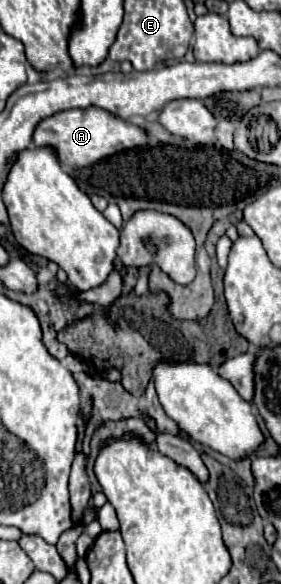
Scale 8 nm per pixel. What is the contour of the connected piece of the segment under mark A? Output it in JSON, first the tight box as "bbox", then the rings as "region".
{"bbox":[34,107,148,172],"region":[[[86,107],[86,109],[60,111],[52,117],[42,119],[34,131],[34,143],[38,147],[44,147],[44,145],[54,147],[62,167],[66,171],[72,172],[76,169],[88,167],[92,163],[104,159],[104,157],[114,155],[114,153],[134,149],[138,145],[146,145],[148,133],[134,123],[118,119],[110,111],[104,111],[98,107]]]}

